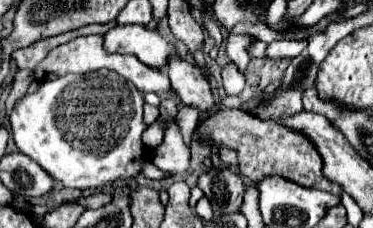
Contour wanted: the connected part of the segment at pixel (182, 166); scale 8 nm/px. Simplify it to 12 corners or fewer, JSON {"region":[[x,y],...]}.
{"region":[[165,122],[165,138],[151,154],[165,172],[189,168],[179,126]]}

